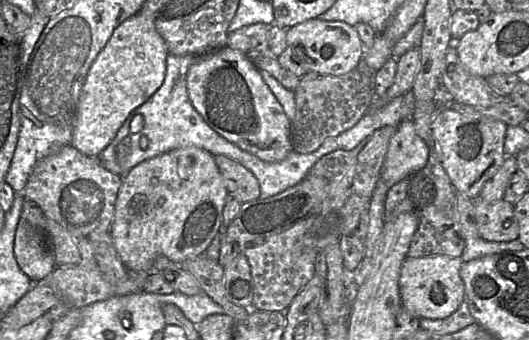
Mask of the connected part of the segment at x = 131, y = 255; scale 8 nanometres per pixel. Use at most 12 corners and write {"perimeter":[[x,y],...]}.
{"perimeter":[[178,148],[122,179],[109,232],[127,270],[183,265],[219,233],[213,154]]}

